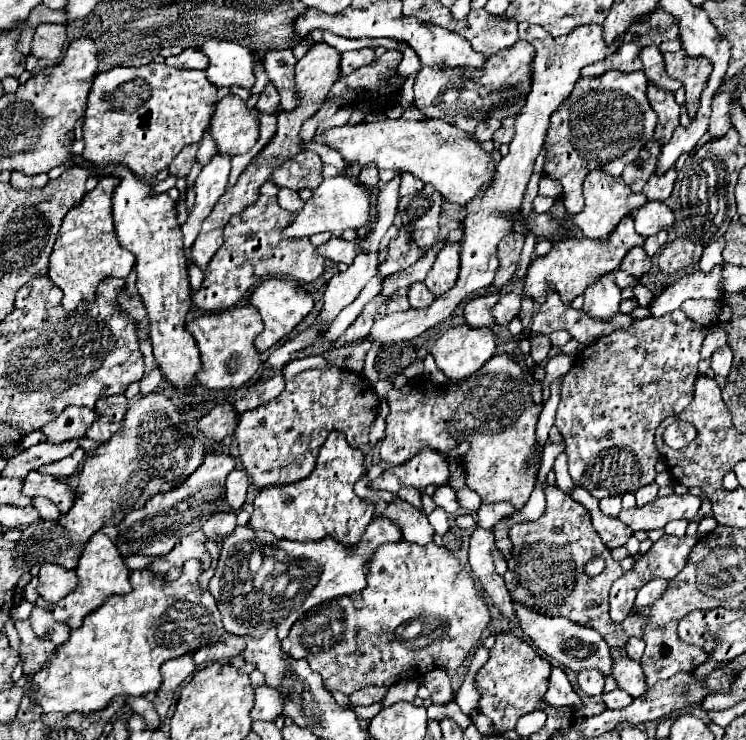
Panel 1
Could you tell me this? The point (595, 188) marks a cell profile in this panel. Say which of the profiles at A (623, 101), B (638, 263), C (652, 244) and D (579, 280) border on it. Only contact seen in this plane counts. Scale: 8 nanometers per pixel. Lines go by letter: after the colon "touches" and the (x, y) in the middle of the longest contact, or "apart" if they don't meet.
A: touches (582, 184)
B: apart
C: apart
D: touches (611, 233)

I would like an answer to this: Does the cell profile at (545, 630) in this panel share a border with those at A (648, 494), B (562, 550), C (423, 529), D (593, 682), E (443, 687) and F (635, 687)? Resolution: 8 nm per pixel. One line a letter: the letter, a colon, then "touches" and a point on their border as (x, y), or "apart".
A: apart
B: touches (566, 618)
C: apart
D: touches (594, 669)
E: apart
F: touches (611, 668)

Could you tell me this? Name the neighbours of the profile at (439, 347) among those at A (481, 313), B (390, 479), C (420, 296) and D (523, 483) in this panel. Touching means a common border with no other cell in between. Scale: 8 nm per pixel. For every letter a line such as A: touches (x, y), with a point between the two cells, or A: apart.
A: touches (477, 327)
B: apart
C: apart
D: touches (480, 368)

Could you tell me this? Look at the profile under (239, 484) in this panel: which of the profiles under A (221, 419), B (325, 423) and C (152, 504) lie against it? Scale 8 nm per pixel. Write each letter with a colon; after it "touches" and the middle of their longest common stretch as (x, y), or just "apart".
A: apart
B: touches (245, 472)
C: touches (225, 482)

